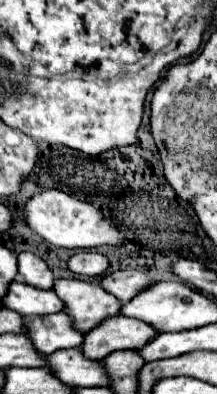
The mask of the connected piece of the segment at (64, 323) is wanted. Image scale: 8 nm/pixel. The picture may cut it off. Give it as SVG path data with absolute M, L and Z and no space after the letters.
M58 312L58 314L48 314L46 318L44 316L34 316L30 320L26 320L26 336L32 340L34 348L42 354L50 354L54 350L60 350L60 348L76 348L82 340L82 332L74 330L72 324L68 324L68 316L64 316L64 312Z

